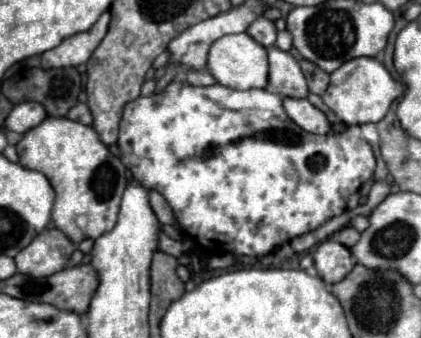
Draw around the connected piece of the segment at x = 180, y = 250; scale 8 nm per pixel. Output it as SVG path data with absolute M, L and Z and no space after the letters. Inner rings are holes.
M164 232L160 234L160 250L170 254L170 256L176 256L180 258L184 254L184 244L182 242L176 242L176 240L170 240Z

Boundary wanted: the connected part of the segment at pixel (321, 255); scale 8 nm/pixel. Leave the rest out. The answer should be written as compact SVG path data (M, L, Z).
M328 238L324 242L320 242L314 252L314 264L318 270L318 276L326 282L326 284L336 284L340 282L340 278L344 278L352 268L352 252L340 244L334 238Z

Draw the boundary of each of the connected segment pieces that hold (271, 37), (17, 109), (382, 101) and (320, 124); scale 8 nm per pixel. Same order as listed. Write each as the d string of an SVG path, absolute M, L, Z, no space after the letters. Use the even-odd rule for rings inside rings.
M264 16L256 18L246 32L248 32L258 44L262 44L262 46L266 46L266 48L268 48L268 46L274 46L276 34L278 34L274 22L268 20L268 18L264 18Z
M22 102L12 108L12 112L4 122L4 128L16 134L24 134L32 126L38 126L44 118L46 118L46 112L38 102Z
M352 58L330 74L330 86L322 100L330 110L336 112L336 116L344 124L352 126L352 124L380 122L386 116L390 104L402 92L404 92L404 86L390 76L390 72L384 68L382 62L378 62L376 58Z
M282 98L284 110L288 114L288 118L292 118L292 122L296 122L302 130L312 132L312 134L326 134L330 130L330 122L324 116L324 112L320 112L316 106L312 106L308 100L300 100L300 98Z

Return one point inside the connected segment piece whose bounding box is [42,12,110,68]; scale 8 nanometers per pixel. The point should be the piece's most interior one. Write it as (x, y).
(76, 50)

